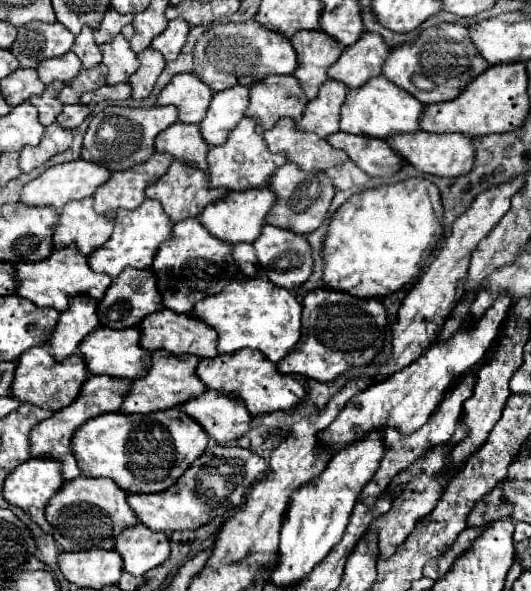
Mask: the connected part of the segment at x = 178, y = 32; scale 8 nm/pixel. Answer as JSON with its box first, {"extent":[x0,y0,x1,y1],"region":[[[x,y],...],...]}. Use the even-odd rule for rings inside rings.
{"extent":[150,19,190,61],"region":[[[172,19],[168,23],[168,29],[160,37],[156,37],[150,47],[162,53],[166,61],[176,61],[176,57],[180,55],[180,49],[186,43],[188,31],[190,31],[190,25],[186,25],[184,19]]]}

